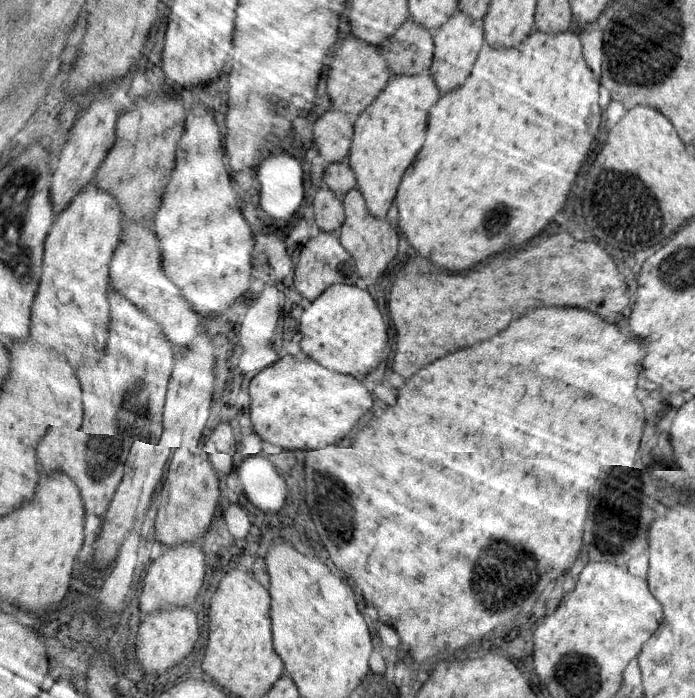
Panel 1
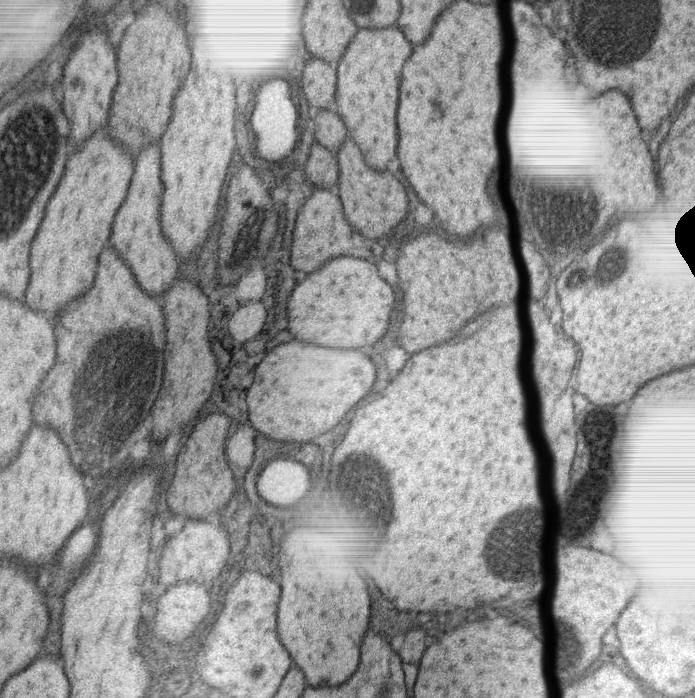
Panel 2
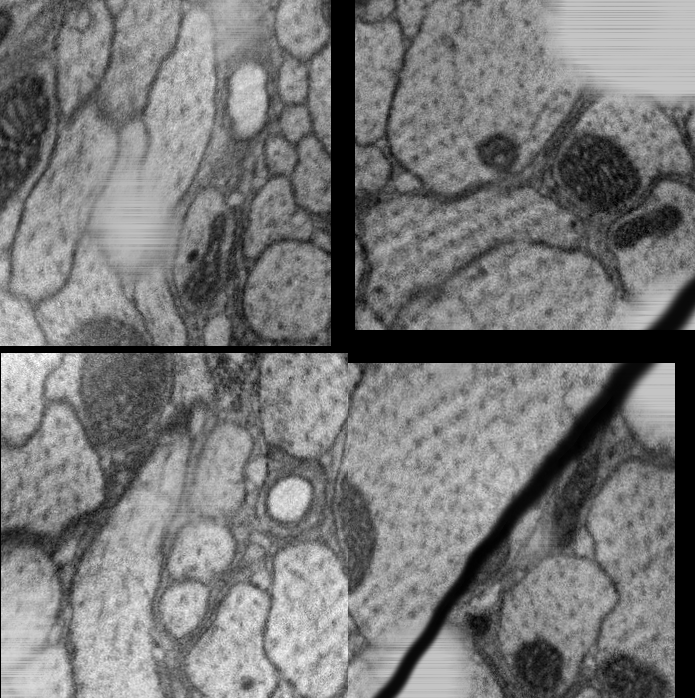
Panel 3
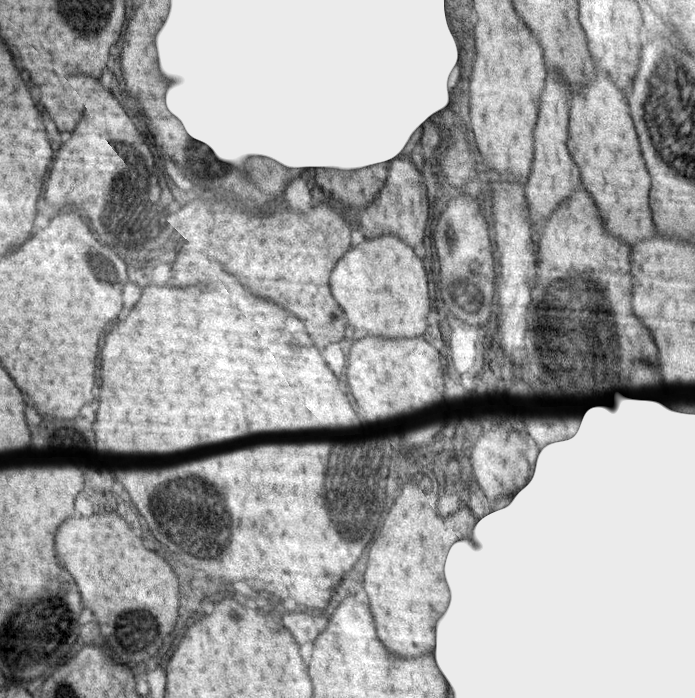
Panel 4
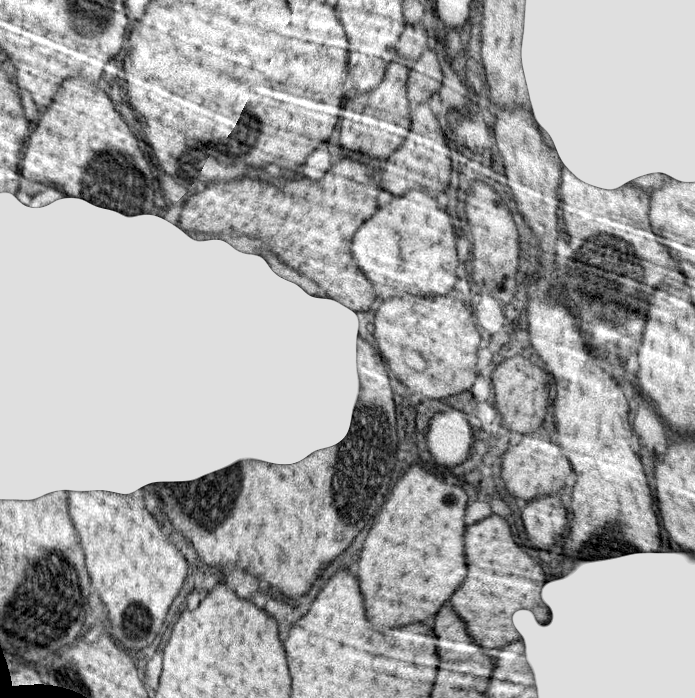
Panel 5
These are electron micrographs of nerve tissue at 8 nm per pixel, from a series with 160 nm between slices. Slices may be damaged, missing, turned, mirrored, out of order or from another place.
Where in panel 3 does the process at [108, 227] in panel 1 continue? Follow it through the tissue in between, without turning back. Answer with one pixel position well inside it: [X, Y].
[56, 212]

